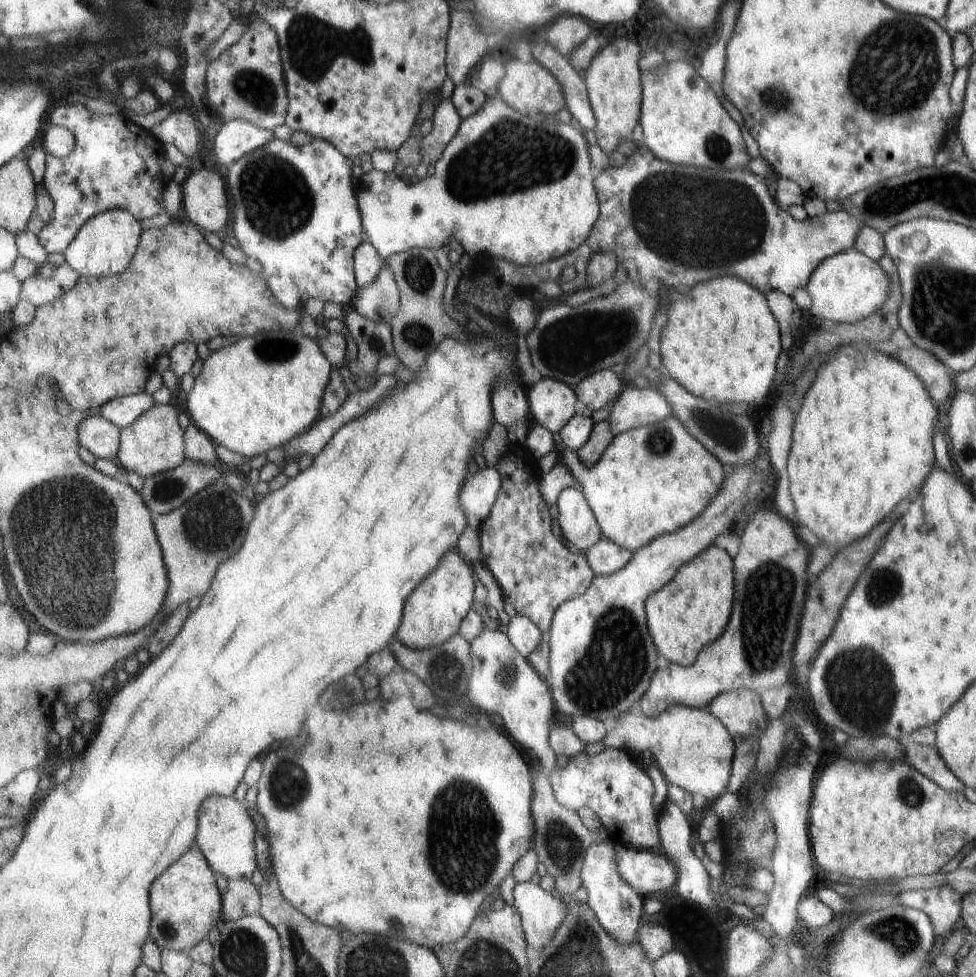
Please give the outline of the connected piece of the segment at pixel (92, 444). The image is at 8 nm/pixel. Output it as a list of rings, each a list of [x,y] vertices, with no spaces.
[[[103,414],[88,417],[80,427],[81,444],[97,459],[117,460],[123,442],[123,429]]]

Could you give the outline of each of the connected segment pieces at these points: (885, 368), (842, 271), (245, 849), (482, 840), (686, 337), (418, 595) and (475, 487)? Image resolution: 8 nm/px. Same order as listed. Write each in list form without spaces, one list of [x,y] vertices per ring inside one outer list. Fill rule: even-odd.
[[[842,346],[834,356],[828,356],[818,372],[816,380],[810,386],[810,390],[804,396],[802,408],[796,412],[796,424],[793,426],[792,450],[787,458],[787,474],[790,480],[790,494],[796,504],[796,518],[802,526],[806,526],[810,532],[814,532],[822,544],[830,546],[833,555],[846,544],[866,536],[878,523],[882,522],[886,516],[890,516],[903,503],[908,500],[908,492],[919,490],[924,484],[926,477],[935,466],[934,447],[932,436],[936,423],[938,422],[937,405],[928,394],[926,387],[921,383],[920,378],[912,372],[903,362],[896,357],[881,353],[874,348],[856,349],[854,346]]]
[[[848,249],[824,259],[812,273],[805,289],[812,304],[812,315],[820,320],[855,323],[875,313],[889,297],[891,282],[877,262],[856,249]]]
[[[212,796],[203,802],[198,818],[199,833],[196,844],[204,851],[212,868],[229,881],[251,881],[259,868],[256,821],[250,816],[248,807],[235,797]]]
[[[412,698],[404,702],[366,702],[362,706],[354,706],[350,714],[335,710],[335,728],[325,724],[331,721],[331,717],[326,716],[326,713],[320,705],[314,706],[306,720],[309,738],[296,738],[296,742],[284,742],[280,750],[270,752],[270,756],[266,758],[266,774],[258,786],[258,808],[265,820],[268,820],[269,834],[272,834],[269,835],[269,842],[273,850],[276,878],[285,897],[314,922],[337,931],[352,932],[356,936],[380,934],[386,938],[416,942],[424,947],[432,946],[433,950],[437,946],[460,942],[471,932],[484,908],[484,902],[499,893],[504,880],[513,874],[518,862],[534,847],[537,831],[534,822],[534,780],[526,758],[522,756],[520,748],[512,742],[512,738],[502,734],[497,726],[484,729],[473,723],[454,722],[452,718],[436,718],[436,714],[432,712],[418,710]]]
[[[738,277],[716,278],[691,288],[690,300],[670,307],[661,337],[663,366],[695,397],[719,406],[734,402],[765,406],[773,396],[776,362],[785,356],[766,298]]]
[[[456,551],[450,552],[442,565],[432,573],[407,600],[407,612],[398,638],[409,647],[422,650],[431,649],[450,641],[460,634],[463,622],[472,612],[474,592],[477,591],[476,576],[472,566]]]
[[[496,467],[480,468],[478,474],[468,478],[468,486],[464,486],[460,498],[464,498],[470,526],[481,530],[496,504],[502,485],[502,475]]]

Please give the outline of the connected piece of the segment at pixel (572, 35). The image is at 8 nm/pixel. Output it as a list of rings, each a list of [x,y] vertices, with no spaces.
[[[562,15],[552,24],[545,37],[570,59],[575,50],[584,44],[593,32],[592,26],[583,16]]]

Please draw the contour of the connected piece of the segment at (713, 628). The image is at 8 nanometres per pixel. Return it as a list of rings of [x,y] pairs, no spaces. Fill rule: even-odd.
[[[712,544],[684,565],[676,578],[647,602],[649,626],[656,646],[672,664],[691,667],[702,647],[714,642],[726,630],[734,602],[732,570],[732,558]]]

